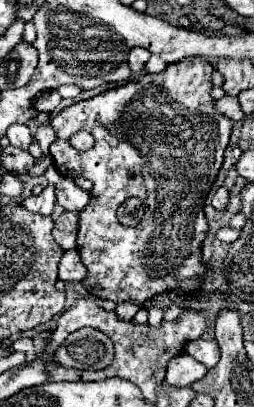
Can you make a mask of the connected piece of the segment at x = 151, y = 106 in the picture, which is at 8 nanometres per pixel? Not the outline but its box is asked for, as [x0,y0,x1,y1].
[51,57,233,303]

